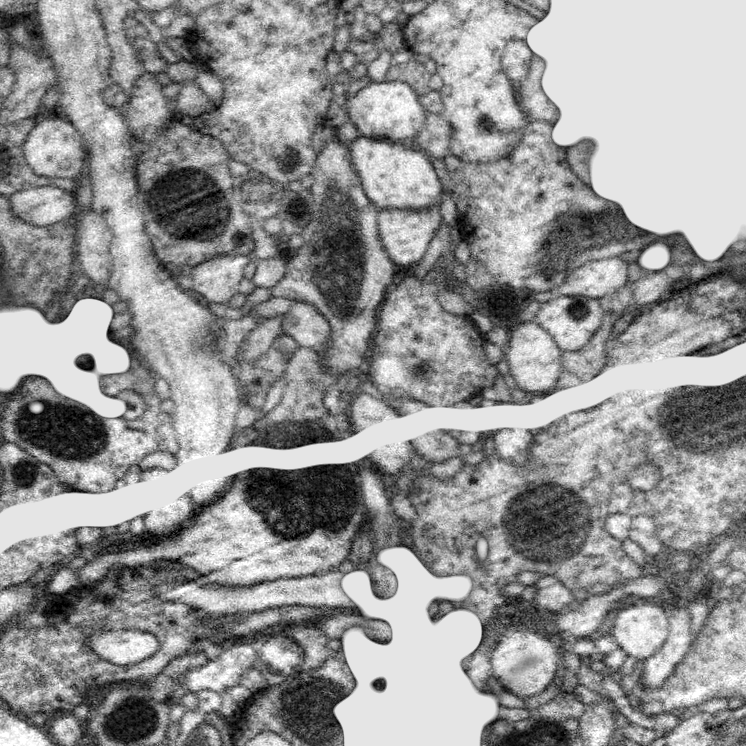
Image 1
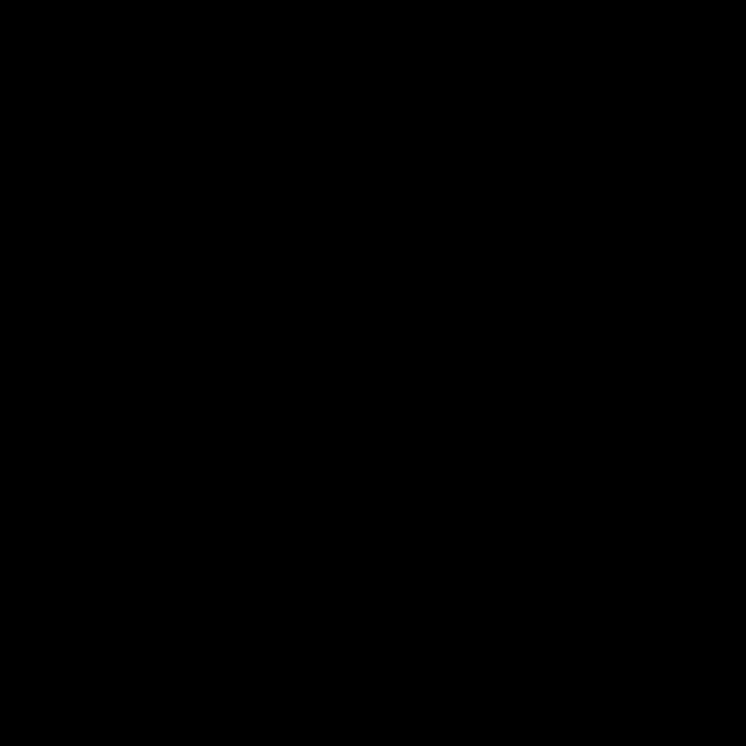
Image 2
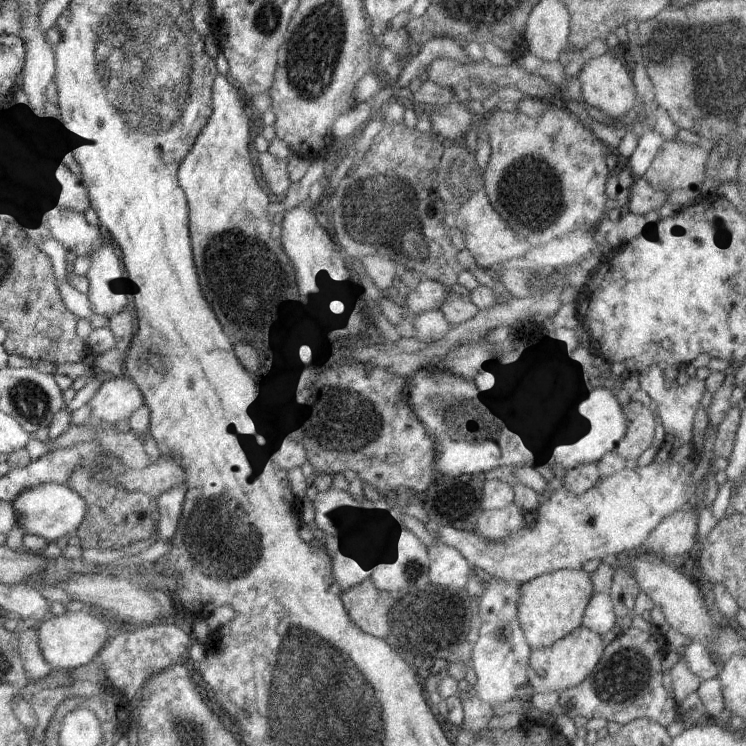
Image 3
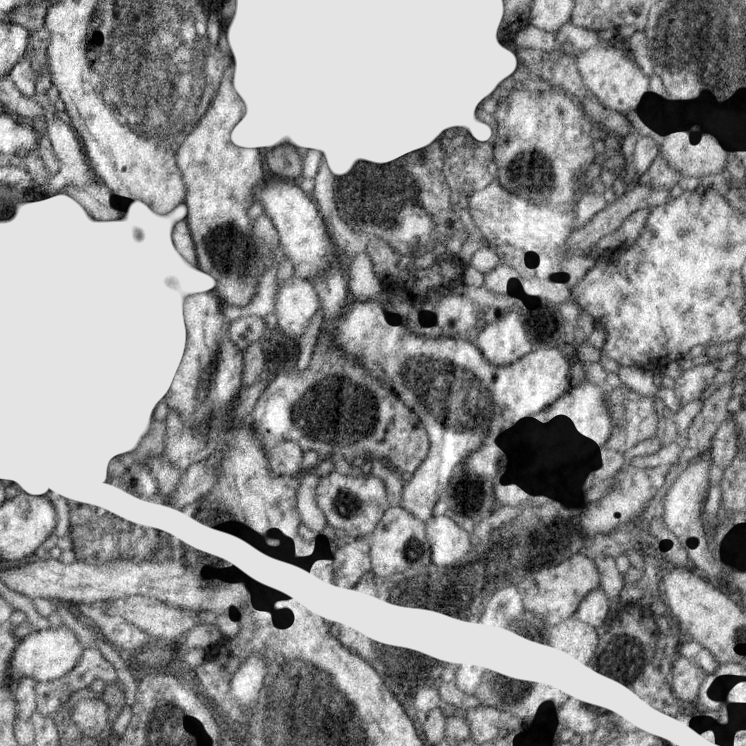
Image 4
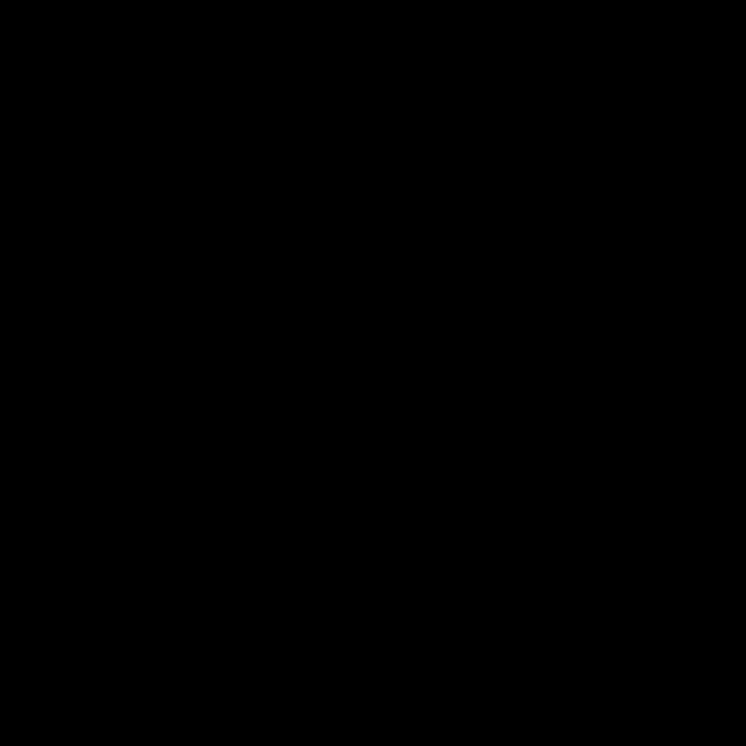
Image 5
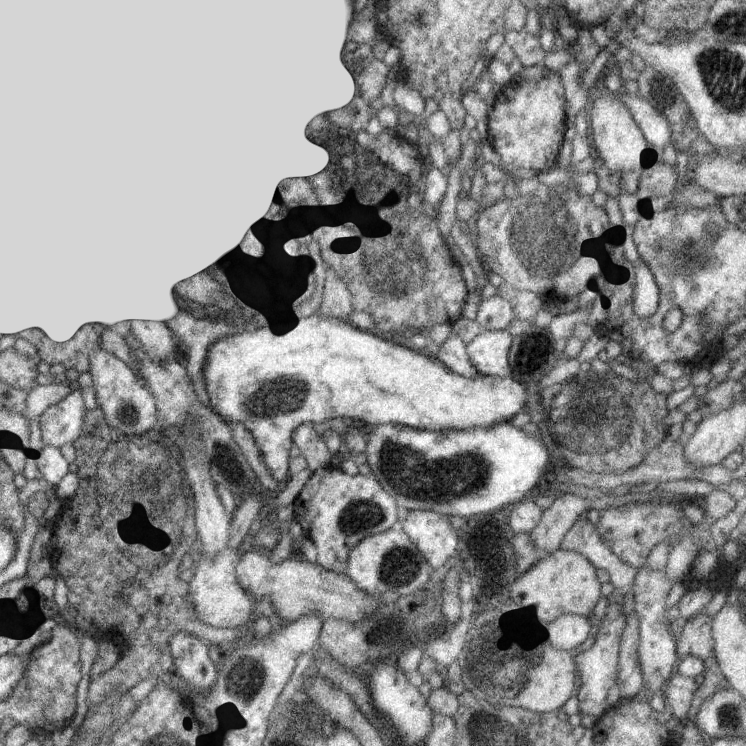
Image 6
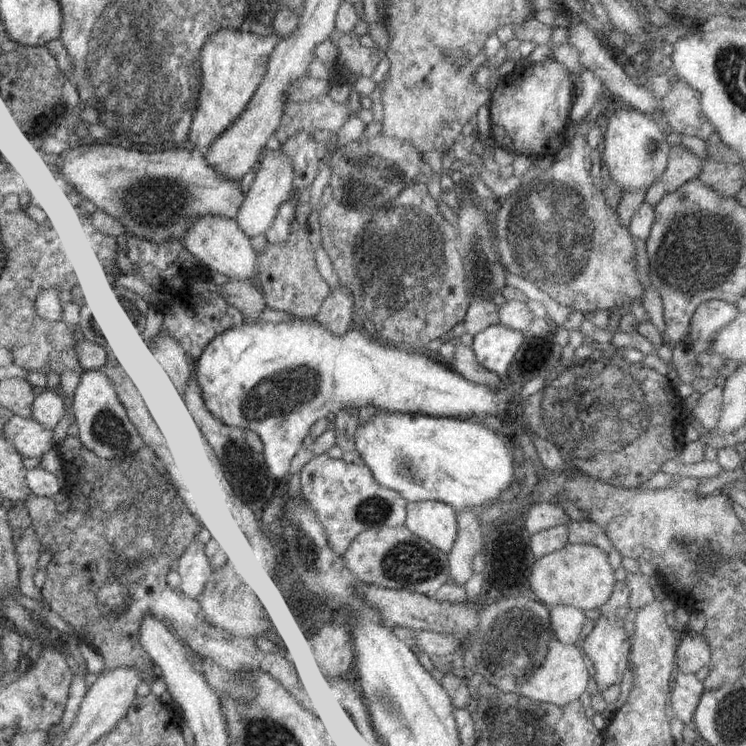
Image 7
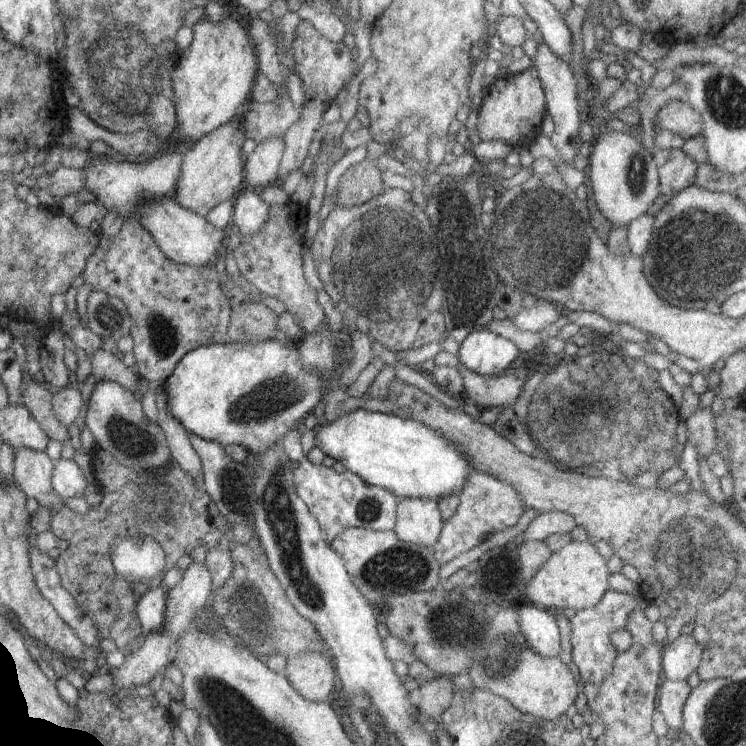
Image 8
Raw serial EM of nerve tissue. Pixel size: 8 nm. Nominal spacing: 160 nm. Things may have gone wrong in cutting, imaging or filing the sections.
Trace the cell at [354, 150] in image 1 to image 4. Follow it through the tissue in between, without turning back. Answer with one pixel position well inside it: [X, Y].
[461, 399]

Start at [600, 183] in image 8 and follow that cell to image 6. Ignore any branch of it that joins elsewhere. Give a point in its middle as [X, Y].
[617, 136]

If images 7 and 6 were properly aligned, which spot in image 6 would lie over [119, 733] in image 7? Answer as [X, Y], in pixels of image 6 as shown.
[131, 726]

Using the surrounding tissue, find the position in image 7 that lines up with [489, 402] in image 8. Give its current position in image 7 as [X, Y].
[495, 398]

